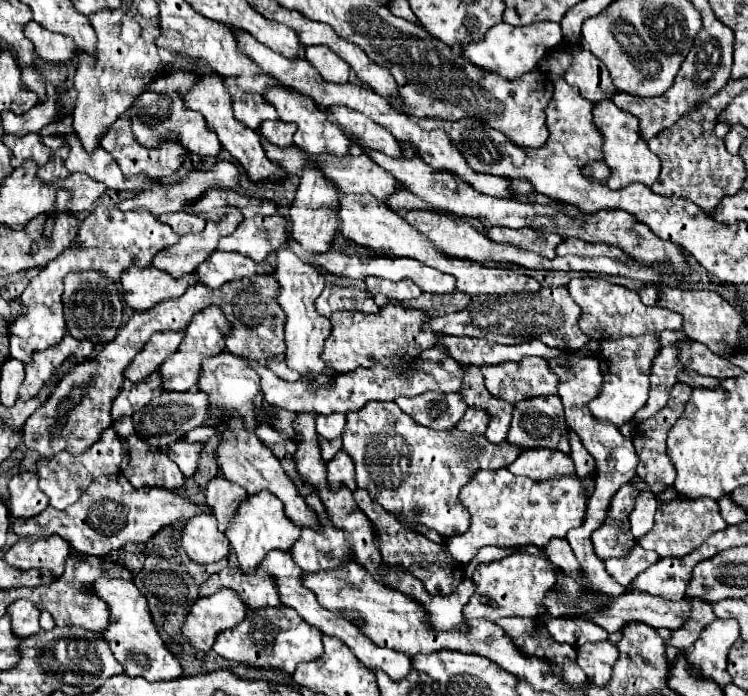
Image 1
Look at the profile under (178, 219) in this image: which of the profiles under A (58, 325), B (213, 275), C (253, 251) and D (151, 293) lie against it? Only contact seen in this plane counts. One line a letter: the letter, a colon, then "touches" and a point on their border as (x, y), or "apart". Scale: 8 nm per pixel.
A: touches (173, 229)
B: apart
C: apart
D: apart

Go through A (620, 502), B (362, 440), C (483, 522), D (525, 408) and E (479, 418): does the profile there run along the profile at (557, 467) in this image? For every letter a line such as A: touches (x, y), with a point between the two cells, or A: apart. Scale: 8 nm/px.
A: apart
B: touches (515, 459)
C: touches (535, 479)
D: touches (547, 448)
E: apart

